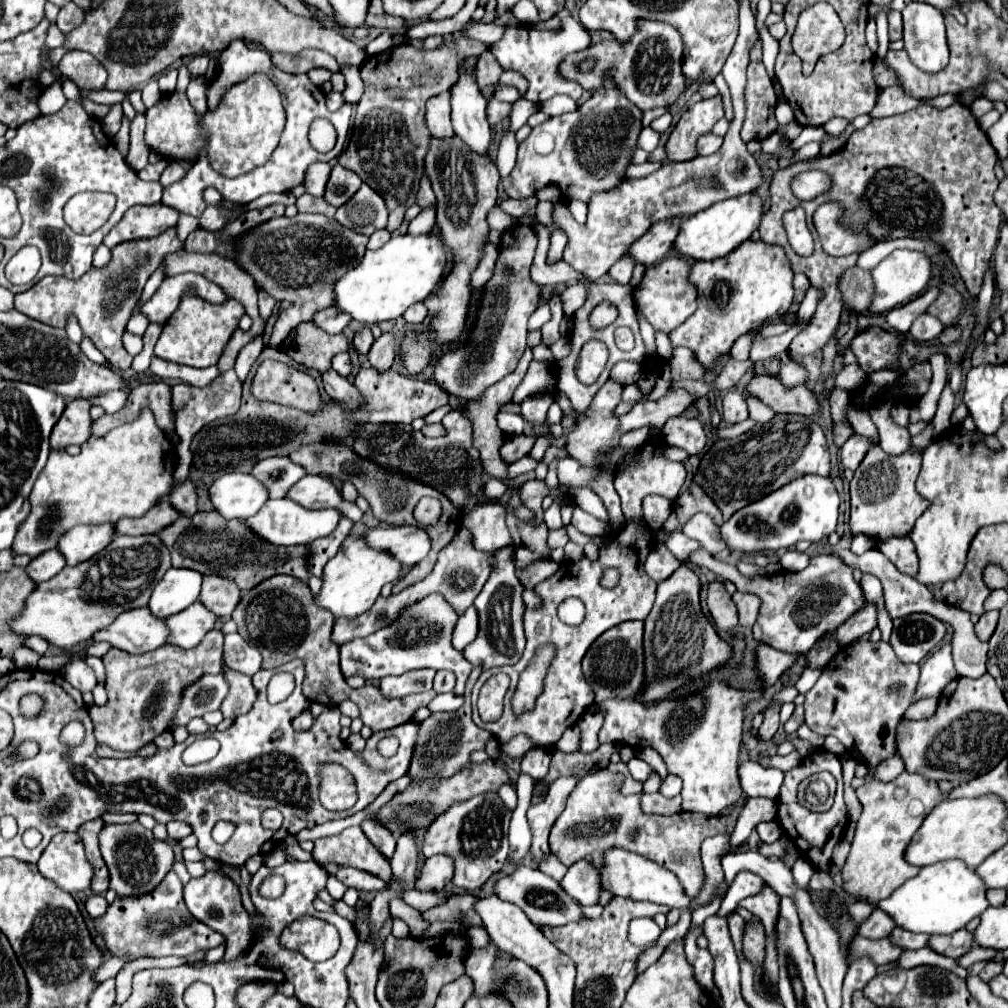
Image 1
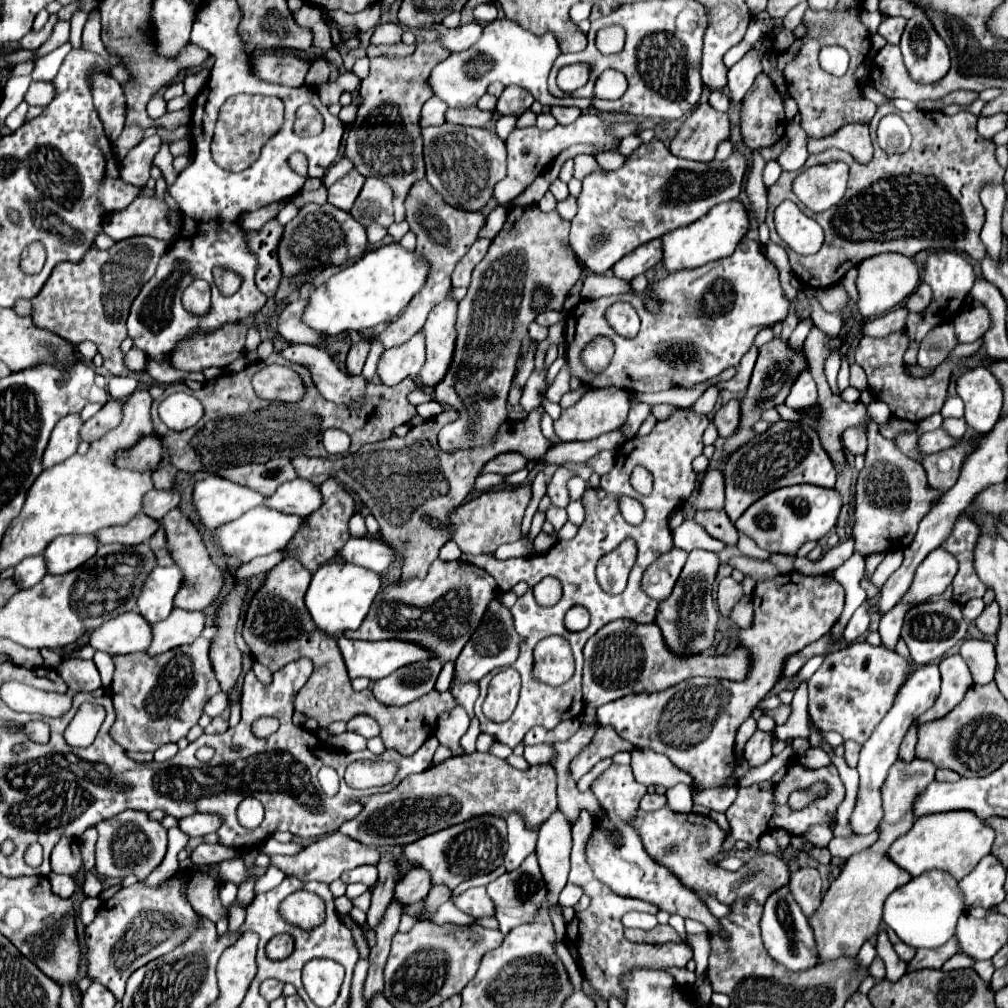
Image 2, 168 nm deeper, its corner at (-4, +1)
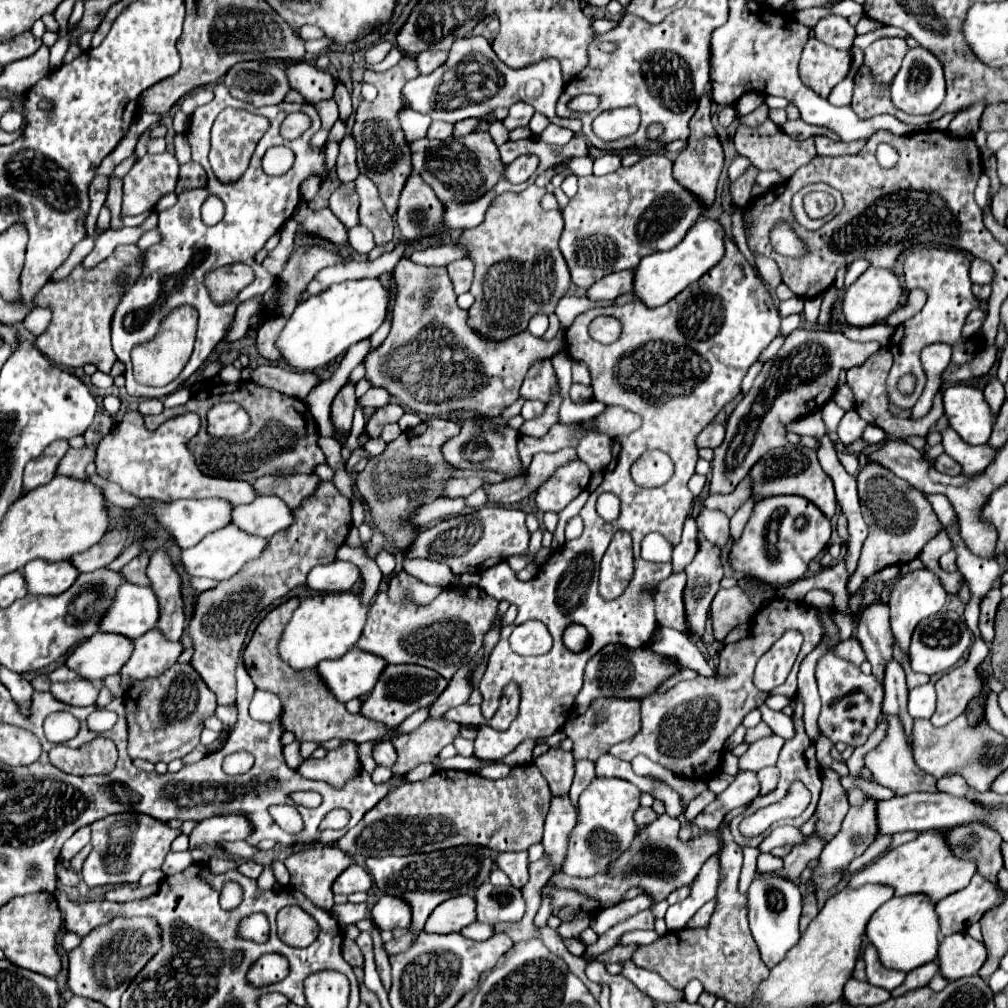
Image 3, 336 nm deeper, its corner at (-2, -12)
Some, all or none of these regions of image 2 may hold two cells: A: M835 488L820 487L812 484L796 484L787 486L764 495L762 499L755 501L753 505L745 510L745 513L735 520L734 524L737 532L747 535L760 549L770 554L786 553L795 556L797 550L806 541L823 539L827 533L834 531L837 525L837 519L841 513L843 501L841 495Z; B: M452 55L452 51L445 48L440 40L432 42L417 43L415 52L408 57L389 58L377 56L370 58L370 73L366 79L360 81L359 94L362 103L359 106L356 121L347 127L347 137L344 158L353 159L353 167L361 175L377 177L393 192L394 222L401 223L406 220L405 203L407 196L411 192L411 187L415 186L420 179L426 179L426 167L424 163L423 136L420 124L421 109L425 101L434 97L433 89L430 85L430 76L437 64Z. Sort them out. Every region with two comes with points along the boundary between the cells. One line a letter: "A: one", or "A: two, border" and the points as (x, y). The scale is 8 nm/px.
A: one
B: one

